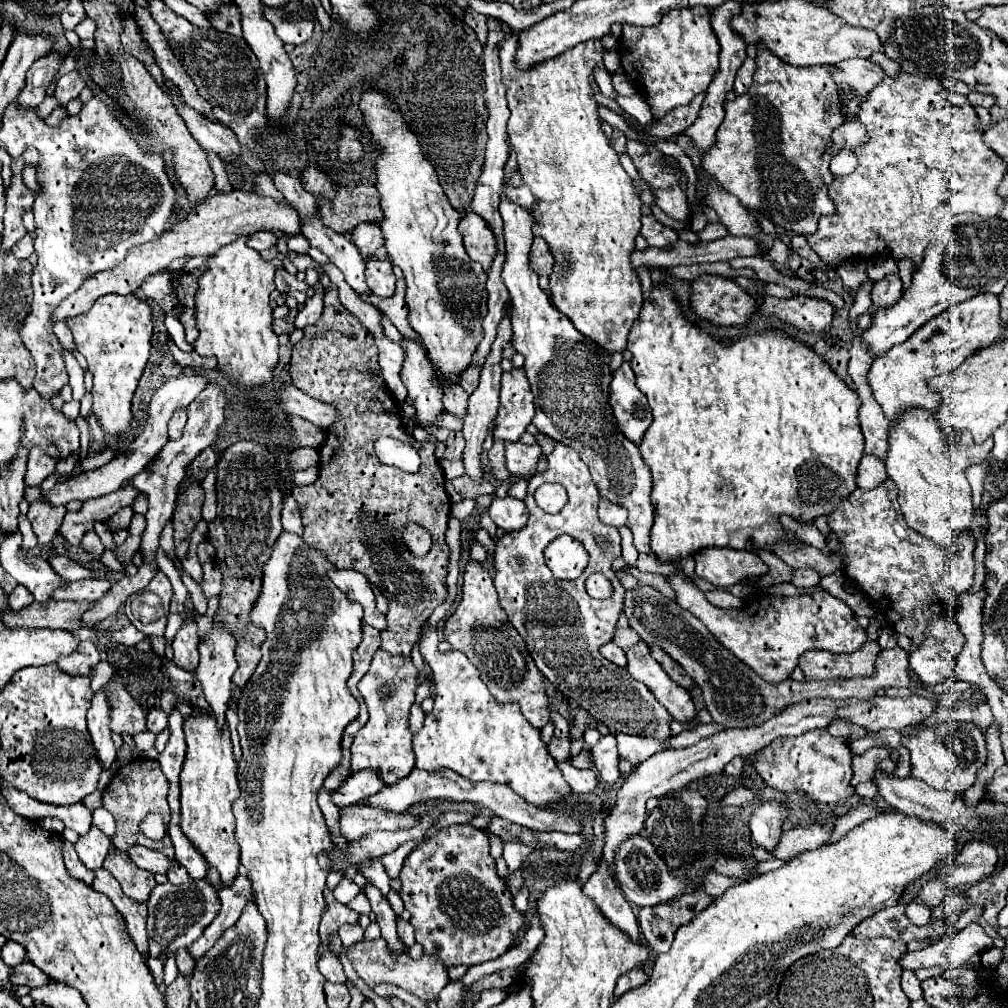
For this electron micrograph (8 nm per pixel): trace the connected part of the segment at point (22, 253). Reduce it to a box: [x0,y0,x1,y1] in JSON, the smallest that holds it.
[12,235,34,259]

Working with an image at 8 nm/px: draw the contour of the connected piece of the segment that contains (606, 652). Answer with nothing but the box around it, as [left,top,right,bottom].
[600,643,626,667]

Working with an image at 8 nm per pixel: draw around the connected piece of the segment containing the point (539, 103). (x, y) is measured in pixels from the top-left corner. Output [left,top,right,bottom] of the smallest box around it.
[500,33,644,353]

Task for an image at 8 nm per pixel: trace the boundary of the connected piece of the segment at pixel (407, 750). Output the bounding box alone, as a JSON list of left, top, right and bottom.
[350,649,418,785]

